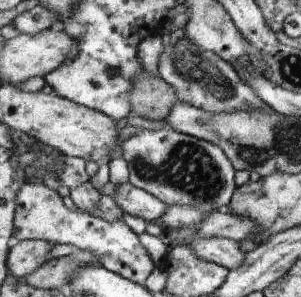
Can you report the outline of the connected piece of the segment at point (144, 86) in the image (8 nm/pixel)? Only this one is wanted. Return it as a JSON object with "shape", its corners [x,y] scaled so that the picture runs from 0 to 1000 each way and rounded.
{"shape":[[[475,236],[445,266],[435,370],[445,370],[458,391],[502,407],[548,404],[565,394],[581,350],[598,340],[588,300],[532,253]]]}

